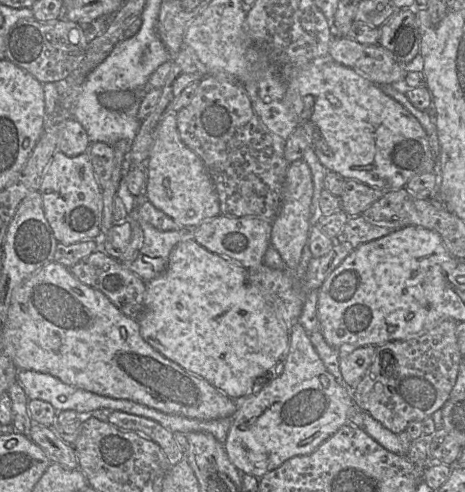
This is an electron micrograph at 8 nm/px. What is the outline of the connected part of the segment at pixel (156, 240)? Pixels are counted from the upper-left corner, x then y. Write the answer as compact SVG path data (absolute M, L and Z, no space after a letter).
M137 207L128 213L127 221L131 226L131 238L120 262L145 282L166 271L170 252L176 245L194 239L194 228L156 229L140 216Z

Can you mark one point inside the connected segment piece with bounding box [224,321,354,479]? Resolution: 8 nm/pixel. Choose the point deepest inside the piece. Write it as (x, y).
(304, 405)

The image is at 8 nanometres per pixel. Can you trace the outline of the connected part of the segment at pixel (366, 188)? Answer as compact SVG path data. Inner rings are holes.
M346 179L345 187L340 196L341 209L349 216L357 216L372 203L384 195L382 190L376 189L355 179Z

